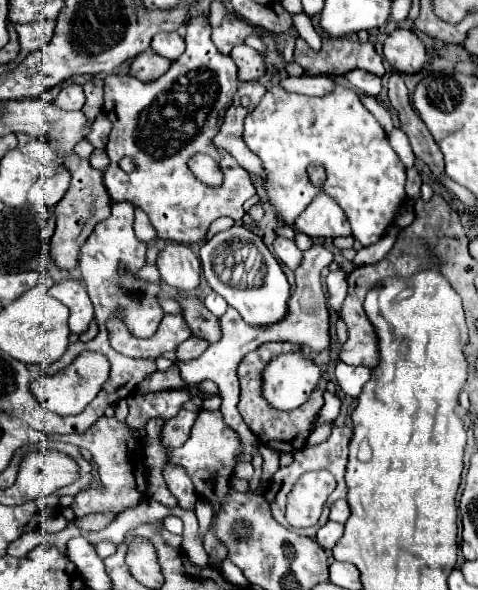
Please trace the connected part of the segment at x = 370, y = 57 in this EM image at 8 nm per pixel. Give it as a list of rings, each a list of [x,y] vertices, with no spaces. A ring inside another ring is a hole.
[[[296,39],[294,61],[300,63],[306,75],[338,77],[348,69],[370,71],[384,77],[384,65],[372,43],[360,43],[352,39],[322,39],[322,49],[314,53],[304,39]]]

